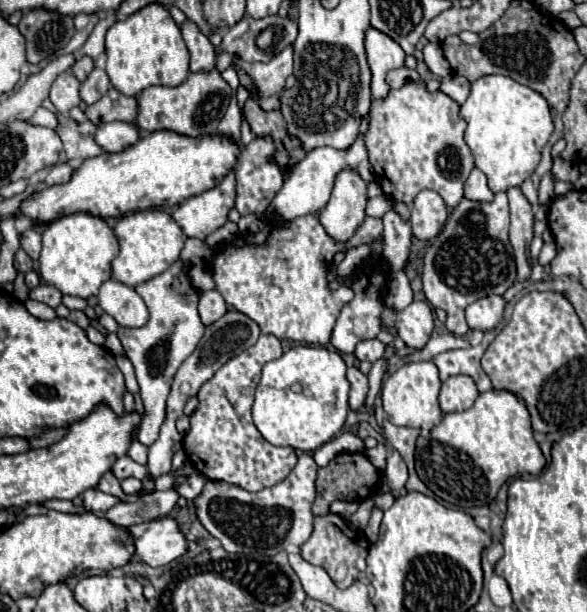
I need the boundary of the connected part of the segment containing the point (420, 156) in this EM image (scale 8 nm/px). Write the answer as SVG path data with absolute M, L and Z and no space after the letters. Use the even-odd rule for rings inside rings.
M409 80L399 90L389 90L389 94L383 100L371 100L369 110L369 128L363 136L367 144L367 154L371 160L371 166L375 170L375 180L383 188L383 194L391 198L393 202L405 202L413 204L415 194L421 190L435 190L449 208L455 208L463 200L463 184L469 176L469 172L475 168L475 160L471 156L471 150L467 148L467 142L463 140L465 126L463 118L459 116L459 104L451 100L443 92L427 92L427 86L423 80Z

